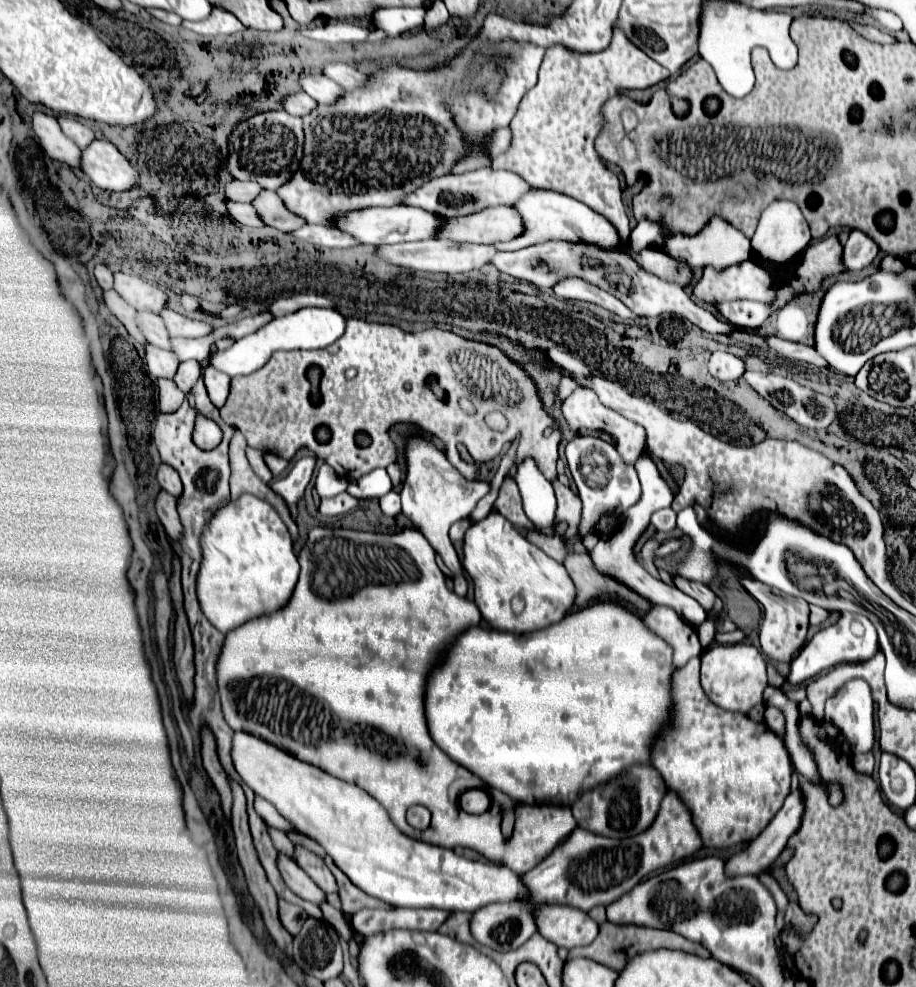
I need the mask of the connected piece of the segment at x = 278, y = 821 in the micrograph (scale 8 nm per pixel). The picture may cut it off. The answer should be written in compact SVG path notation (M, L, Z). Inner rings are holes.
M255 796L255 810L271 828L279 828L283 832L295 832L295 828L283 816L279 816L279 812L267 800L263 800L259 796Z

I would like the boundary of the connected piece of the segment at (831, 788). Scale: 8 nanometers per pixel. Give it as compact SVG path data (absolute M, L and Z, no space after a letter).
M825 784L825 790L827 790L827 800L831 806L839 806L843 804L843 788L841 784Z

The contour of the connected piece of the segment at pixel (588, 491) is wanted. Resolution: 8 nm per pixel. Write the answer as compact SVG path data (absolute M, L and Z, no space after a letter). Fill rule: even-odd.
M577 436L575 440L571 440L567 444L565 454L567 454L569 470L573 474L577 490L579 490L579 498L583 502L581 522L579 522L579 530L583 532L583 536L593 534L601 516L615 514L615 512L621 514L629 506L639 502L641 486L639 486L637 472L633 466L623 462L623 458L619 456L619 452L615 450L613 444L593 438L593 436Z

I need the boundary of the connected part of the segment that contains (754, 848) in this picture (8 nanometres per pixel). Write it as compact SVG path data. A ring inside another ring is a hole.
M795 788L789 796L787 796L787 800L785 800L785 804L783 804L783 808L775 814L775 818L769 822L769 826L743 850L743 852L739 852L739 854L735 854L733 858L729 858L729 862L727 862L727 874L729 876L755 876L755 874L759 874L759 872L763 872L779 854L781 854L781 850L785 848L785 844L787 844L787 840L799 830L799 824L801 824L801 818L803 818L803 806L805 802L803 802L803 794L801 794L801 790L799 788Z

